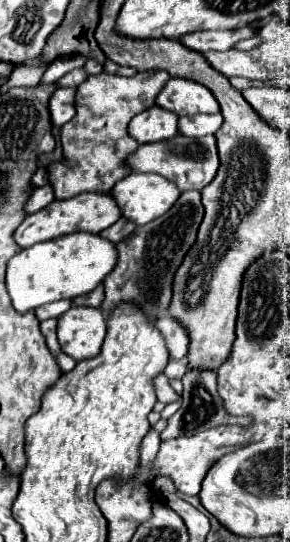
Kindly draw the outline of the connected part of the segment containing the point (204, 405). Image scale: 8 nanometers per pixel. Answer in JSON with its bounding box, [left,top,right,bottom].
[161,370,251,442]

